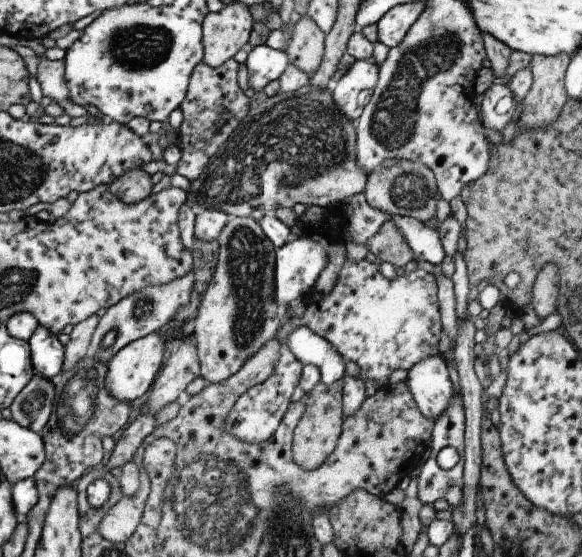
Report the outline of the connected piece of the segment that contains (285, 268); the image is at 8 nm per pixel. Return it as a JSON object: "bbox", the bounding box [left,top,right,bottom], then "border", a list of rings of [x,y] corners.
{"bbox":[273,236,327,309],"border":[[[312,236],[293,238],[276,249],[273,256],[273,298],[277,306],[283,309],[288,303],[293,303],[305,293],[313,290],[314,282],[319,272],[327,264],[326,241]]]}

